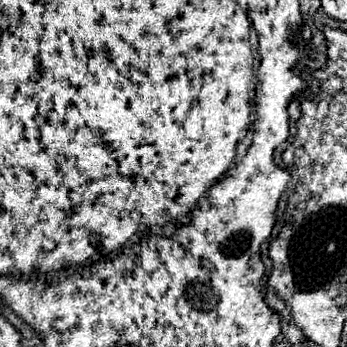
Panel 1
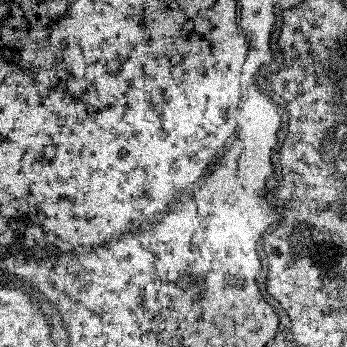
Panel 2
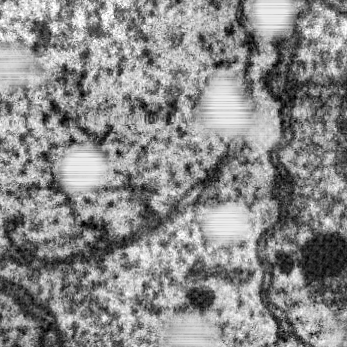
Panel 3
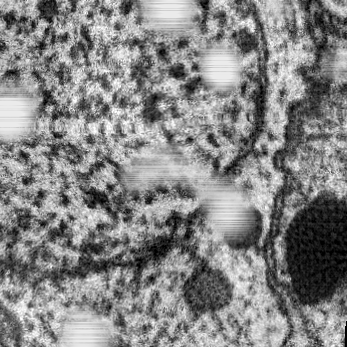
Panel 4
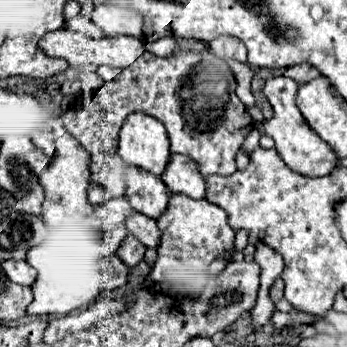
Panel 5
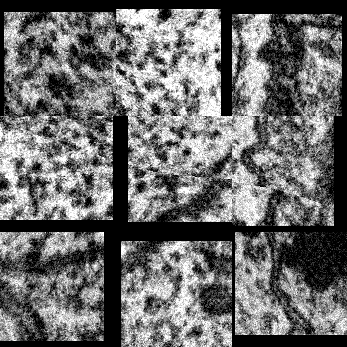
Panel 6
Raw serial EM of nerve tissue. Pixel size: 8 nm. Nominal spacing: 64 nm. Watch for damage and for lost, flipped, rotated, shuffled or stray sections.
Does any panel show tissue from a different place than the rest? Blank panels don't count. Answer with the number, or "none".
5

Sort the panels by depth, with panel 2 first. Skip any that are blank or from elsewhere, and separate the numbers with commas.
2, 3, 6, 1, 4

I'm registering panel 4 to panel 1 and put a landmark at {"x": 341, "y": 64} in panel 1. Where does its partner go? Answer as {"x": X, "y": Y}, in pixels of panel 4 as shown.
{"x": 334, "y": 62}

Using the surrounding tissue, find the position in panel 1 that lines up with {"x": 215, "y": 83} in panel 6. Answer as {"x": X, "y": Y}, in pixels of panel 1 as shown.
{"x": 232, "y": 72}

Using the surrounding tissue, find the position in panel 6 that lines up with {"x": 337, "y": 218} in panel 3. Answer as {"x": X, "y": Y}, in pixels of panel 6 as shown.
{"x": 318, "y": 220}

